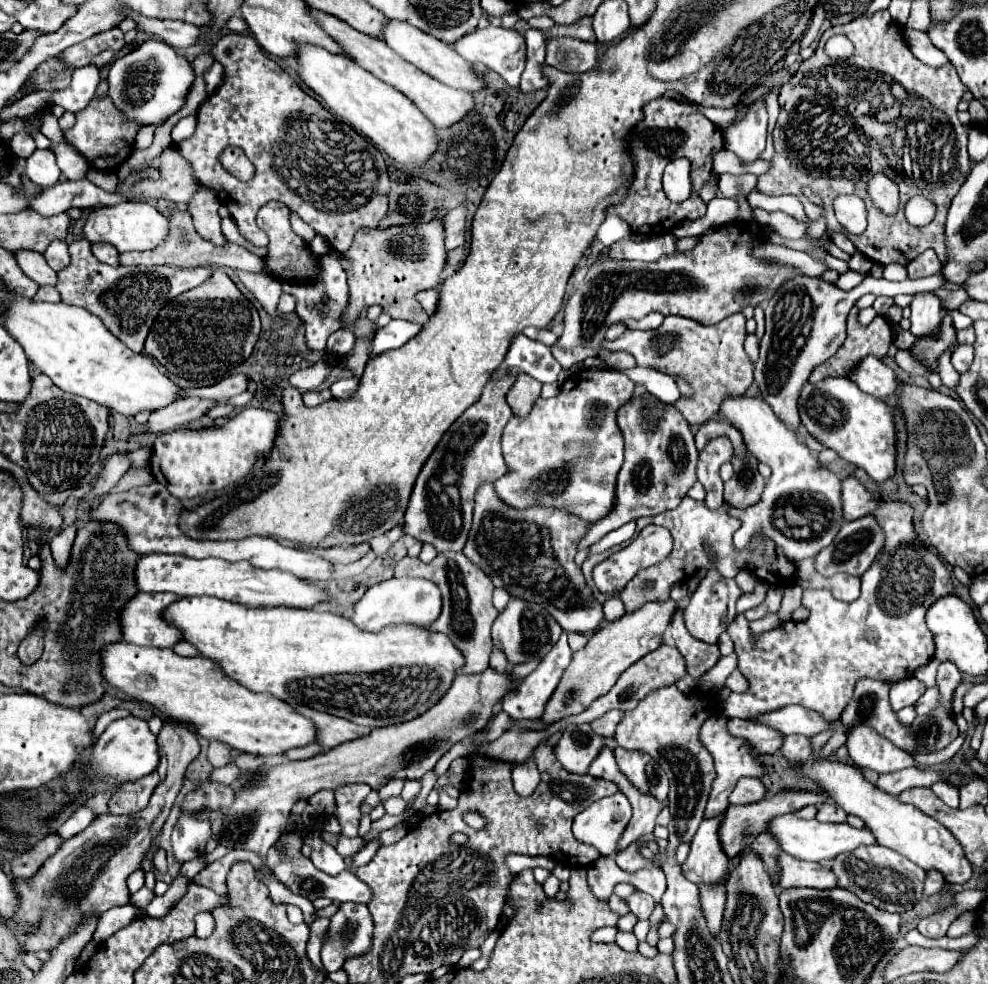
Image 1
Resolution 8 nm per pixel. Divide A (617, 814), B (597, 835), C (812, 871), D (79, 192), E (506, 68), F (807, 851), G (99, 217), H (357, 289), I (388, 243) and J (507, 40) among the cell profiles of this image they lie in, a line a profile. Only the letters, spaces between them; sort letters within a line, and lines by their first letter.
A B
C
D
E J
F
G
H I

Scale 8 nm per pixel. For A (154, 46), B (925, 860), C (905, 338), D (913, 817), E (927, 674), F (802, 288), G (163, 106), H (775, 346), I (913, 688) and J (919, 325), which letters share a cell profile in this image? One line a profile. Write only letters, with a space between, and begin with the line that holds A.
A G
B D
C
E
F H
I
J

